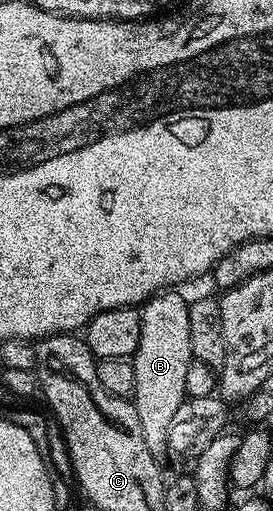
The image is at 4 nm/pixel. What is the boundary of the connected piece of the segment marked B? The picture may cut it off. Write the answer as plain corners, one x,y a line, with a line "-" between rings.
174,288
159,292
140,307
140,344
132,359
136,372
132,401
142,421
144,440
152,448
166,446
168,424
176,416
176,408
187,401
185,377
191,362
195,361
192,340
188,340
190,302
178,293

